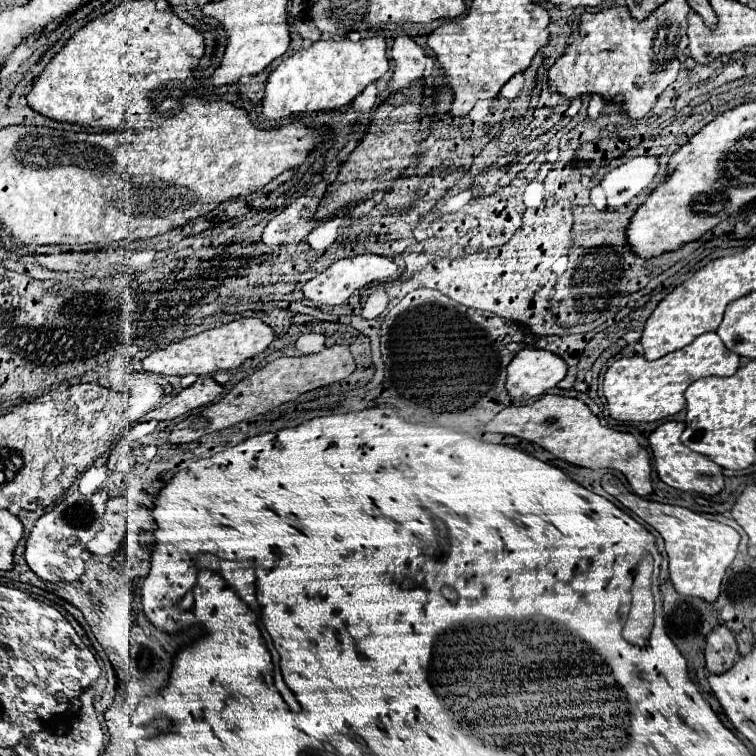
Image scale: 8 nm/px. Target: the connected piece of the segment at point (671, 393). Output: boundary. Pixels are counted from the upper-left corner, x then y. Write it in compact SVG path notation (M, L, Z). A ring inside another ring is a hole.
M716 332L700 334L692 344L670 352L658 360L646 360L644 356L630 356L614 360L604 374L604 396L608 400L610 416L616 420L656 422L664 420L684 408L684 390L702 376L730 376L736 372L740 356L728 350Z

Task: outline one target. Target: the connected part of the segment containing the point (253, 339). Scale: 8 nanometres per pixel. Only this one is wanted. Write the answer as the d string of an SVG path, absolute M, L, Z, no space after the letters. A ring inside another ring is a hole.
M238 318L230 324L224 324L220 328L204 330L196 336L178 340L162 350L152 352L142 360L142 368L156 374L170 374L170 376L186 376L186 374L198 374L206 376L216 370L236 370L244 360L254 358L262 350L268 348L268 344L274 340L274 332L268 324L264 324L258 318Z

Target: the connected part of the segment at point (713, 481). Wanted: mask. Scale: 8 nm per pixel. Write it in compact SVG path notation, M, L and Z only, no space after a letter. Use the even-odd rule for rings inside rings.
M668 420L668 422L660 424L648 438L652 454L654 454L654 466L658 470L660 480L666 482L672 488L678 488L678 490L700 492L700 494L708 494L708 496L720 494L720 490L724 488L722 468L716 462L712 462L710 458L704 458L702 454L696 454L694 450L690 450L688 446L684 446L680 442L680 434L684 432L684 428L686 428L684 422Z

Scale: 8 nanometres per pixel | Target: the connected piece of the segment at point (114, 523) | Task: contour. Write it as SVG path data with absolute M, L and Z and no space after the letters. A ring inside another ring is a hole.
M110 498L100 522L102 522L102 530L88 542L88 552L104 556L104 554L112 554L126 536L124 498Z

